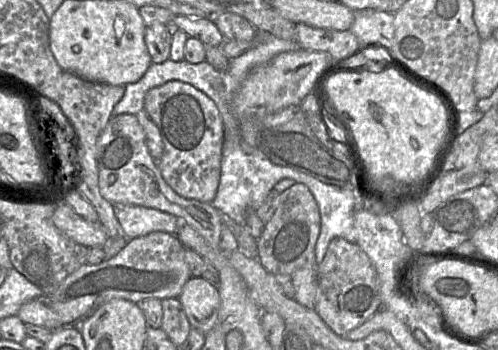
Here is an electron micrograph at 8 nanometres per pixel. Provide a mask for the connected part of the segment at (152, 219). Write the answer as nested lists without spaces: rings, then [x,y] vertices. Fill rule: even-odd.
[[[117,203],[113,204],[113,209],[121,227],[121,235],[109,238],[103,246],[105,260],[115,256],[130,239],[155,231],[176,234],[182,224],[176,216],[154,208]]]

